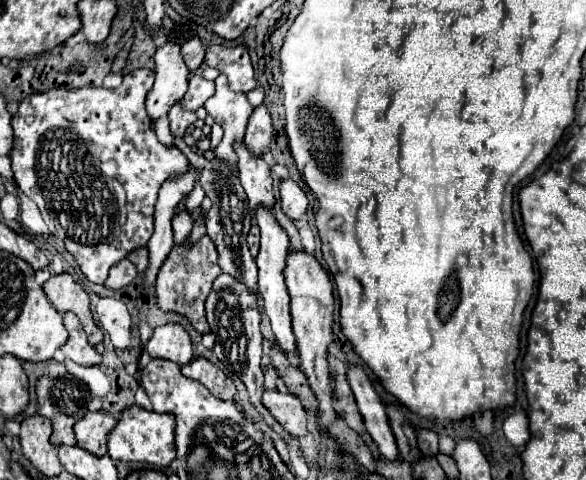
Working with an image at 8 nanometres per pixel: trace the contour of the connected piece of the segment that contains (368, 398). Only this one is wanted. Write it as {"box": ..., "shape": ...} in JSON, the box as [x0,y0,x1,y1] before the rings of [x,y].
{"box":[347,366,399,462],"shape":[[[349,366],[347,378],[349,378],[351,390],[355,394],[355,402],[359,406],[359,412],[363,416],[365,428],[367,428],[369,436],[373,438],[373,442],[377,444],[381,458],[385,458],[389,462],[399,460],[399,450],[397,450],[395,436],[391,432],[389,420],[385,414],[385,406],[379,402],[365,370],[361,366]]]}

